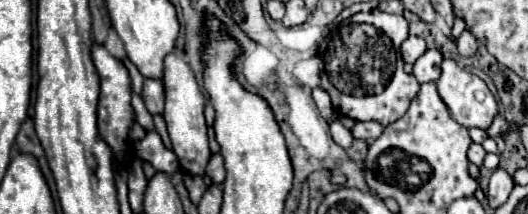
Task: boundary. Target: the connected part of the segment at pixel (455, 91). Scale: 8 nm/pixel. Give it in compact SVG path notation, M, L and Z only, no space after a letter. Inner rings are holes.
M449 58L443 60L443 64L441 64L441 78L437 82L437 90L439 90L441 100L445 102L451 118L455 122L459 122L461 126L465 126L465 128L487 130L489 124L493 122L495 114L497 114L497 102L495 102L493 94L489 92L487 84L479 76L469 74L465 68L457 66L455 60L449 60Z

